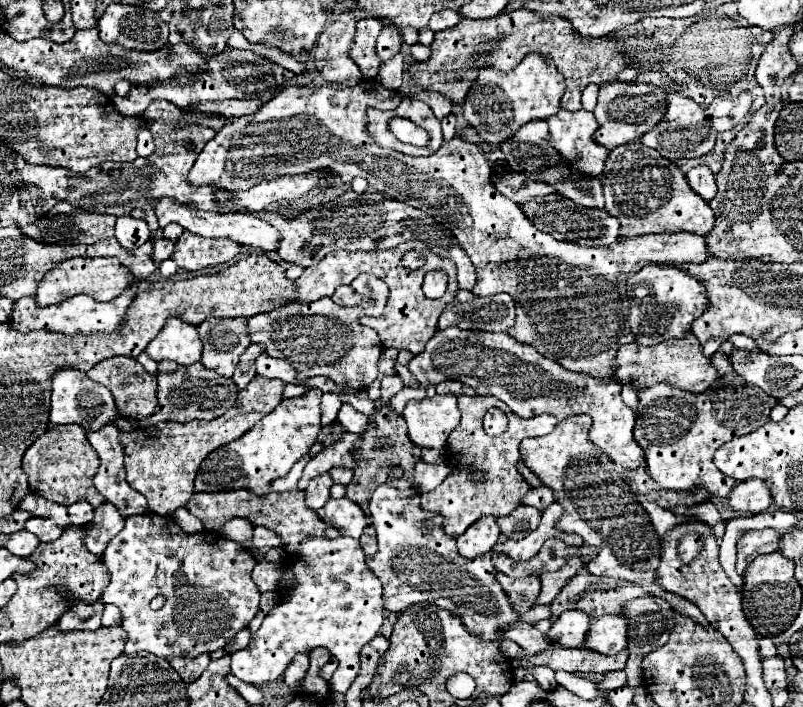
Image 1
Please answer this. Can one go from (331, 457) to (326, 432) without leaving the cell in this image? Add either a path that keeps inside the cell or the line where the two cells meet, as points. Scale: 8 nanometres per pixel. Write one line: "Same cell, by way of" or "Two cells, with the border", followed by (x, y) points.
Two cells, with the border (323, 448), (332, 447), (333, 445), (335, 445), (335, 443), (338, 443), (341, 440), (341, 435), (344, 435), (344, 433)

